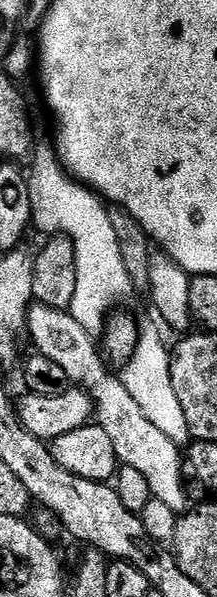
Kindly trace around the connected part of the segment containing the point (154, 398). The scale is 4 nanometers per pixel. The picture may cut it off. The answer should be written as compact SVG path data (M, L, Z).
M142 324L135 351L131 359L124 362L122 369L125 370L120 370L119 376L127 391L131 391L131 399L135 399L139 407L143 407L143 415L147 415L147 419L151 419L151 423L155 423L155 427L159 427L159 431L167 435L167 439L171 439L179 447L184 447L189 444L191 438L187 427L187 415L183 415L183 407L179 398L175 396L175 387L171 387L170 356L167 345L165 349L164 343L161 342L160 331L153 325Z

